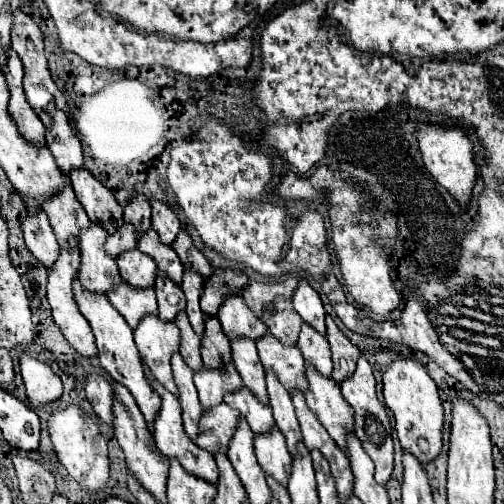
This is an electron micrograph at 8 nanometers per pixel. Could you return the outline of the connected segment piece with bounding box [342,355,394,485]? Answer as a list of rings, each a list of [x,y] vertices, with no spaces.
[[[360,355],[358,359],[358,367],[354,371],[352,377],[348,377],[346,381],[342,381],[342,397],[348,401],[348,405],[354,409],[354,421],[356,421],[356,437],[362,443],[362,449],[370,455],[370,459],[376,465],[376,473],[374,479],[380,485],[386,485],[386,481],[392,475],[392,465],[394,465],[394,445],[392,445],[392,437],[390,437],[390,421],[388,421],[388,413],[386,407],[378,401],[376,397],[376,383],[374,383],[374,375],[372,375],[372,367],[366,361],[364,355]]]

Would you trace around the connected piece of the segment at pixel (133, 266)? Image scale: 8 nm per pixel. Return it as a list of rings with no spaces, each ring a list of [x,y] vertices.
[[[138,249],[126,251],[126,255],[118,257],[116,263],[118,263],[122,279],[130,287],[138,287],[138,289],[154,287],[156,267],[154,267],[154,261],[148,255],[142,255],[142,251],[138,251]]]

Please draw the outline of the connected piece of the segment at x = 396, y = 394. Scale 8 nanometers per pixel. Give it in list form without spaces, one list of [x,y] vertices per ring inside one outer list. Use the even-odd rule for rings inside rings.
[[[414,359],[394,361],[384,373],[384,401],[394,415],[394,427],[398,441],[404,451],[412,453],[422,465],[430,463],[442,451],[442,429],[444,429],[444,409],[438,397],[438,387],[426,373],[426,369]],[[418,441],[428,441],[428,453],[422,453]]]

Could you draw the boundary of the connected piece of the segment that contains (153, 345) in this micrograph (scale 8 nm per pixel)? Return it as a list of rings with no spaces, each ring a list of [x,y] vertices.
[[[148,315],[134,331],[134,341],[152,377],[178,397],[178,387],[170,367],[170,357],[178,353],[180,347],[180,331],[176,323],[162,323],[158,317]]]

